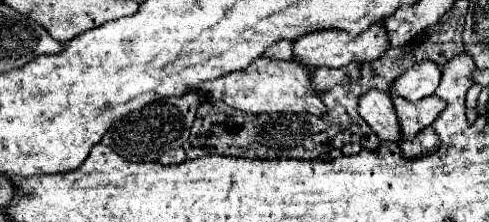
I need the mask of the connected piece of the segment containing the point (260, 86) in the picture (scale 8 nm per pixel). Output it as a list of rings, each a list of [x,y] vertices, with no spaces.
[[[259,56],[259,60],[251,62],[245,70],[231,72],[227,76],[221,76],[219,80],[203,82],[199,90],[215,100],[223,100],[227,106],[243,110],[247,114],[263,114],[263,112],[307,112],[321,116],[323,114],[323,102],[321,96],[311,90],[311,78],[309,74],[299,68],[295,60],[289,62],[275,62],[267,56]]]

